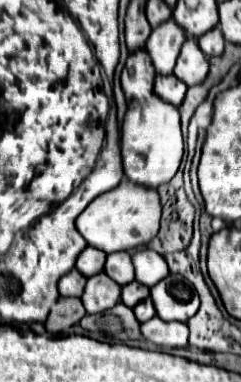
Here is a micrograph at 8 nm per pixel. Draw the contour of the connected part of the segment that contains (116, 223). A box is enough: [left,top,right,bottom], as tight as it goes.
[76,181,160,253]

